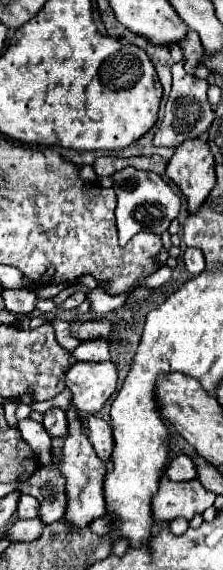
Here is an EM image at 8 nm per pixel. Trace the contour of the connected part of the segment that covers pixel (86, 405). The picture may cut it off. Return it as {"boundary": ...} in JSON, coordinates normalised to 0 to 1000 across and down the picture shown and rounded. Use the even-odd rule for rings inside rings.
{"boundary":[[[336,635],[291,656],[291,674],[327,691],[327,709],[345,712],[345,719],[426,726],[471,712],[471,705],[525,681],[525,649],[507,635]]]}

